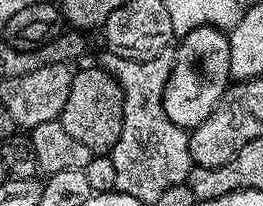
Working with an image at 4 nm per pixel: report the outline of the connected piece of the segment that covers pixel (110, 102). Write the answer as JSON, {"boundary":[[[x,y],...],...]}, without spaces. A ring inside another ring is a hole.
{"boundary":[[[98,65],[88,70],[75,70],[73,84],[69,86],[69,100],[65,100],[65,108],[59,113],[58,121],[69,132],[69,136],[81,140],[85,148],[89,148],[92,155],[106,155],[117,144],[121,136],[121,124],[125,104],[121,84],[107,70]],[[96,66],[96,67],[95,67]]]}

